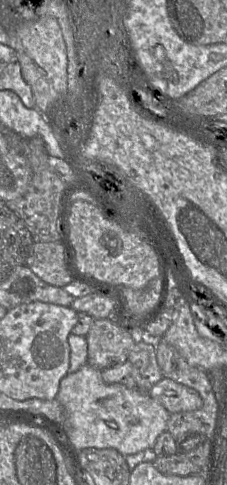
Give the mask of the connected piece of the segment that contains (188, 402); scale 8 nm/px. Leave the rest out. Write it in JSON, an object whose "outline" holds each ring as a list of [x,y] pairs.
{"outline":[[[165,377],[153,385],[148,394],[170,414],[198,410],[203,405],[203,400],[195,389]]]}

